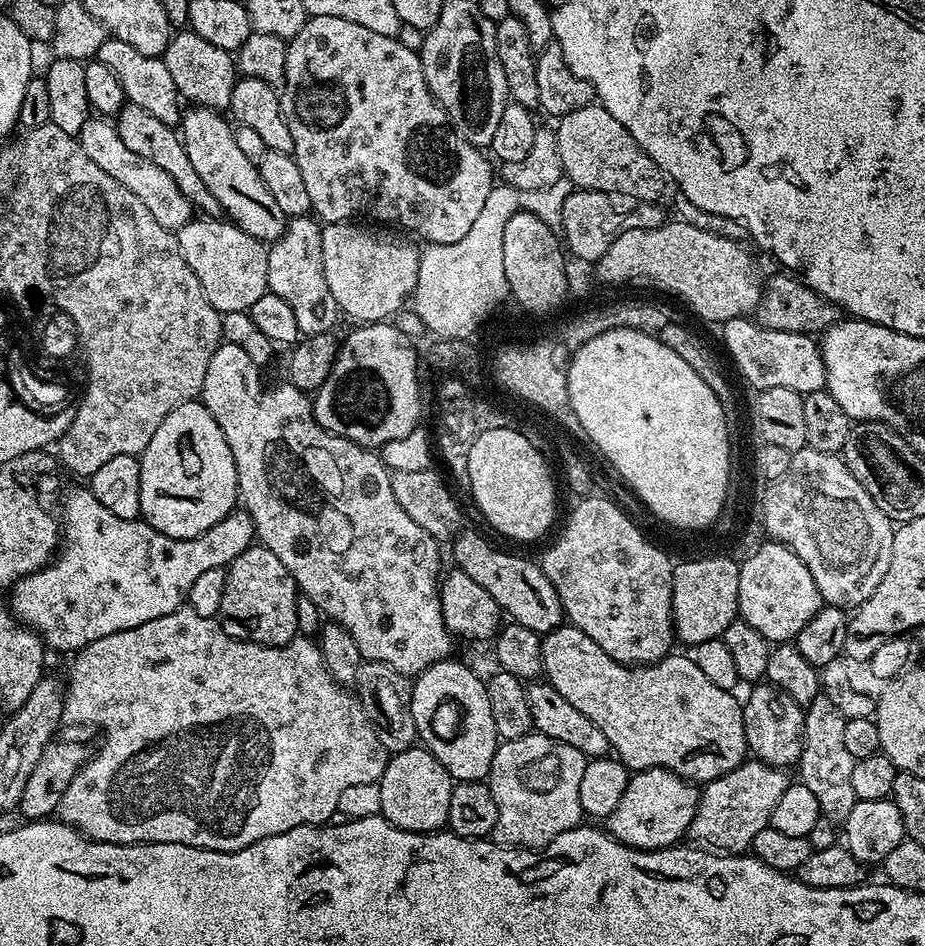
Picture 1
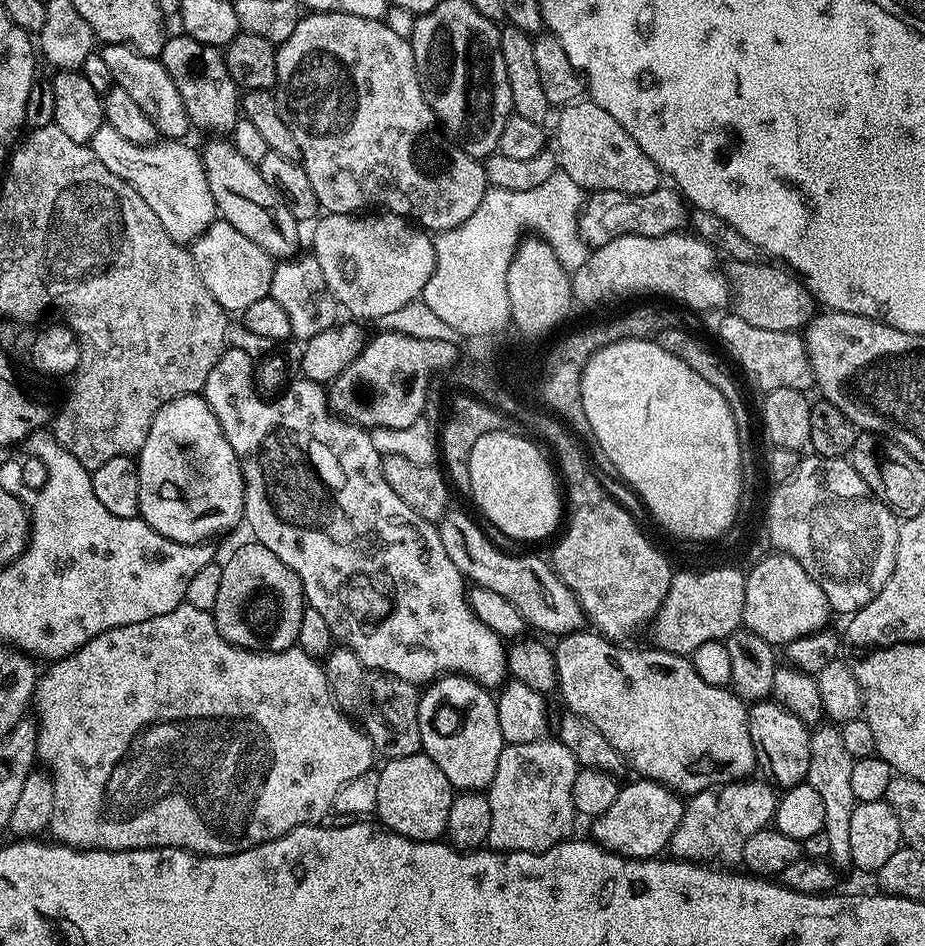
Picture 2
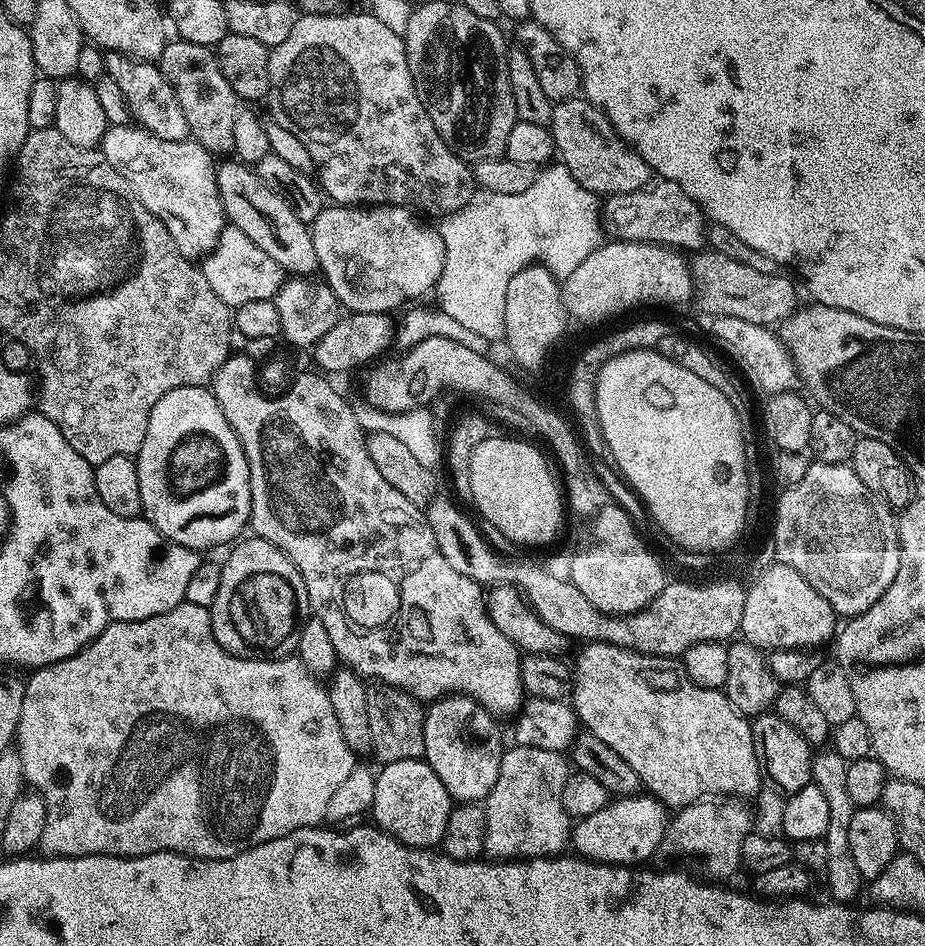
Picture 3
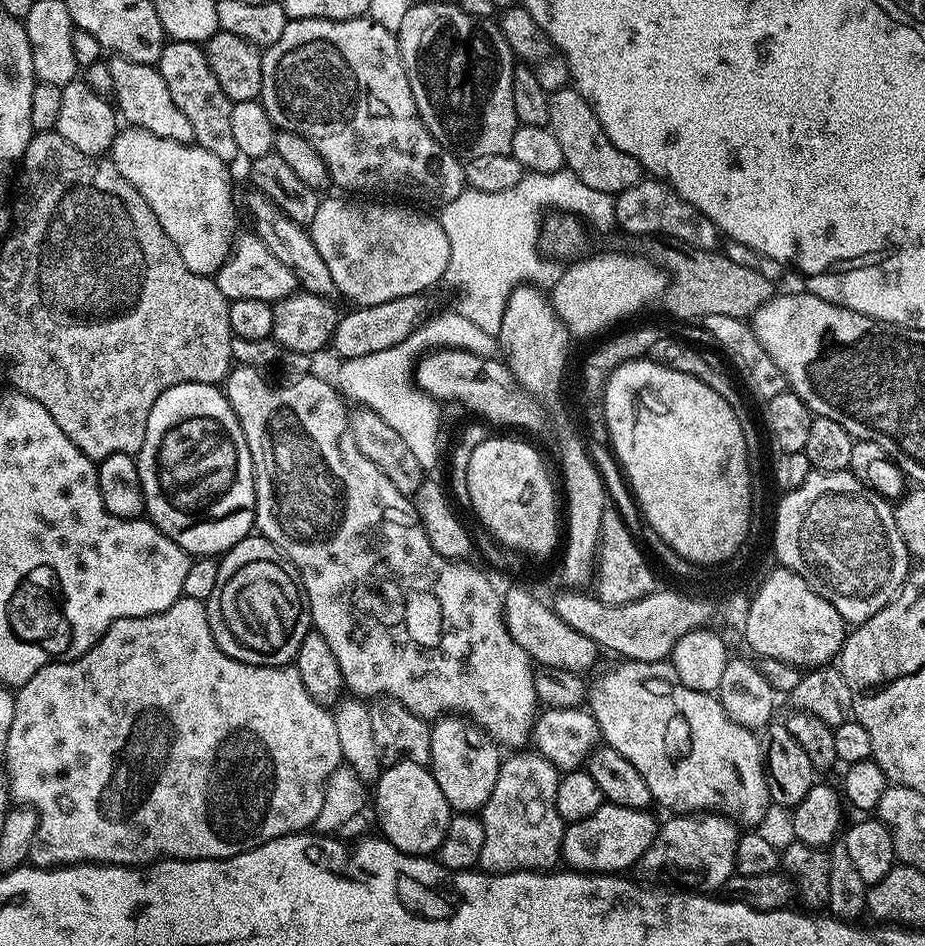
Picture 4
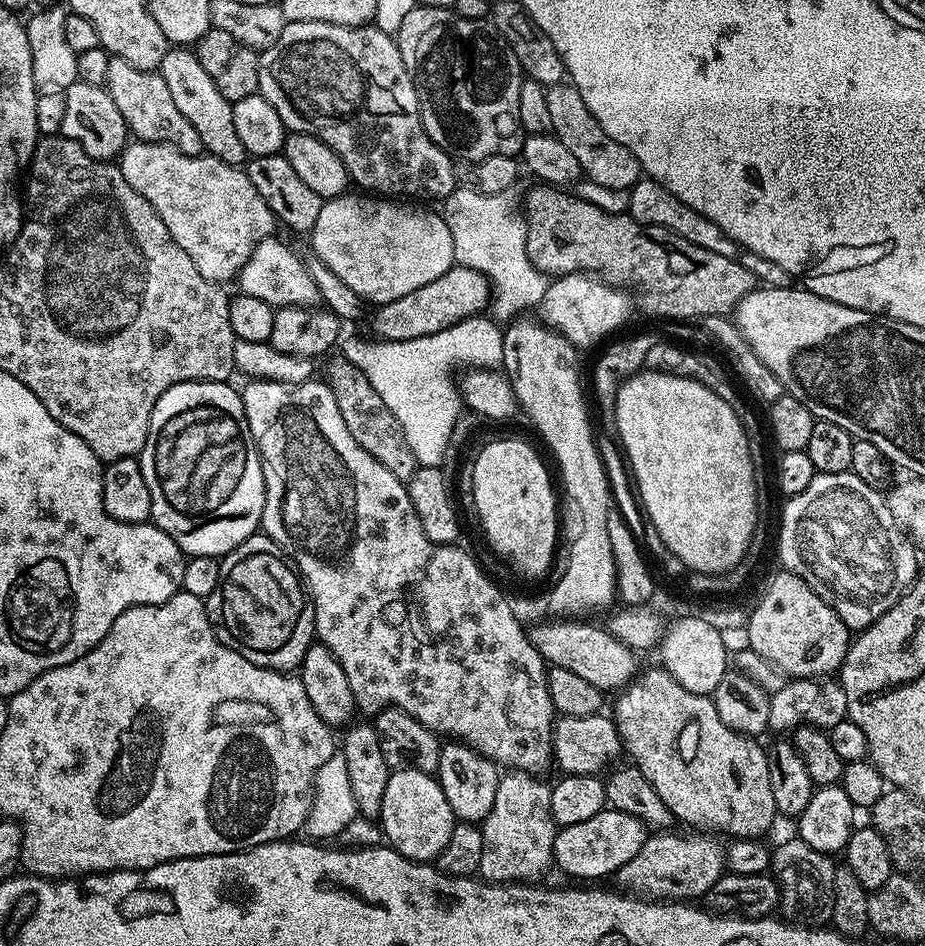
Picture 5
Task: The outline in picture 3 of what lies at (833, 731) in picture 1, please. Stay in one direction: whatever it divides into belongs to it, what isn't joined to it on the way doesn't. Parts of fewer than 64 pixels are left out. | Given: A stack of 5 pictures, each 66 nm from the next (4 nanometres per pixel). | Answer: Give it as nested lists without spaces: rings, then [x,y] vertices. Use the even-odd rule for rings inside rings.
[[[820,750],[812,758],[812,783],[822,790],[826,803],[830,806],[830,826],[826,826],[824,842],[827,846],[827,859],[822,875],[828,879],[828,888],[832,891],[831,899],[836,902],[852,902],[859,894],[860,887],[866,884],[854,863],[854,854],[850,854],[850,818],[854,818],[857,806],[850,802],[850,793],[846,790],[846,770],[849,761],[844,760],[834,750]]]

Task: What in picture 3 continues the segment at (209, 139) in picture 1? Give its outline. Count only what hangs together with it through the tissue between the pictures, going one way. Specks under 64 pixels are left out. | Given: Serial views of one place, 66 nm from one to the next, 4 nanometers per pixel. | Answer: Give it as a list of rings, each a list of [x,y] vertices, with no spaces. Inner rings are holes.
[[[224,158],[216,164],[216,185],[220,201],[224,207],[227,223],[242,230],[254,246],[259,246],[285,273],[296,278],[308,278],[317,271],[318,265],[314,254],[314,242],[309,225],[304,224],[274,190],[262,186],[255,171],[249,165],[235,159]]]

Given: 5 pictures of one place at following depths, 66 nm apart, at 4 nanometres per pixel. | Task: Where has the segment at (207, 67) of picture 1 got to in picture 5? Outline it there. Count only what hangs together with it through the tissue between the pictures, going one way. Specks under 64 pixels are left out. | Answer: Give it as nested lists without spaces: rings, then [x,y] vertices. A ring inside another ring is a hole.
[[[188,46],[169,47],[158,71],[170,89],[174,106],[178,106],[178,111],[185,116],[186,122],[194,126],[198,138],[202,138],[204,152],[227,164],[243,165],[246,153],[242,142],[238,139],[238,133],[234,130],[233,104],[226,98],[222,98],[218,86],[214,86],[214,78],[206,74],[202,62],[198,62],[195,51]]]

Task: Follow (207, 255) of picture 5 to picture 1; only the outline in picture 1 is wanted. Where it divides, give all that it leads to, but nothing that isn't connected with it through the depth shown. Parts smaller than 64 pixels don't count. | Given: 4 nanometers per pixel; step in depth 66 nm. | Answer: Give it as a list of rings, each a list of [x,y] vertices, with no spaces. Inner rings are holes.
[[[90,118],[82,126],[79,137],[82,150],[86,150],[86,158],[90,162],[95,162],[114,182],[122,182],[130,194],[135,194],[146,205],[146,210],[154,214],[154,218],[161,226],[166,226],[173,230],[178,230],[189,220],[193,219],[194,209],[192,203],[178,190],[174,178],[162,170],[162,166],[154,166],[154,162],[146,162],[146,158],[138,158],[138,154],[133,154],[126,145],[122,143],[122,138],[118,138],[116,125],[108,118]]]

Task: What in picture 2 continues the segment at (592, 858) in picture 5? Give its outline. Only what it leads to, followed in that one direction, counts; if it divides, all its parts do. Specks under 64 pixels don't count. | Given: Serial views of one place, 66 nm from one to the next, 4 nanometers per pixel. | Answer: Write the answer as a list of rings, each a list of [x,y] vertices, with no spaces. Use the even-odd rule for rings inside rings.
[[[643,778],[633,781],[633,784],[625,783],[621,787],[618,798],[614,798],[614,806],[610,806],[606,814],[591,821],[590,836],[595,843],[619,856],[627,856],[630,860],[651,860],[671,845],[672,835],[674,830],[678,830],[678,822],[682,822],[686,804],[665,784]]]

